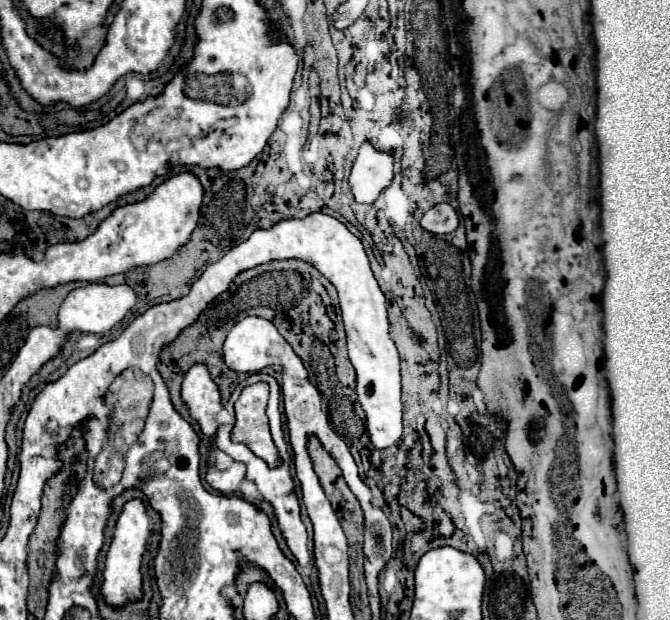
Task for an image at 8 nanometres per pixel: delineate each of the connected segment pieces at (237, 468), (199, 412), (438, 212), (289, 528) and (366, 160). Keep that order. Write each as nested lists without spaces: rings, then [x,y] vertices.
[[[213,458],[207,462],[205,480],[217,492],[223,492],[223,494],[239,494],[241,492],[241,480],[243,478],[245,478],[245,464],[233,462],[227,470],[219,470],[215,466],[215,460]]]
[[[191,368],[183,376],[181,400],[189,410],[189,416],[199,424],[201,434],[209,438],[209,450],[215,450],[217,414],[223,408],[223,398],[215,390],[215,384],[205,374],[191,374]]]
[[[437,204],[425,212],[421,226],[431,234],[447,234],[459,226],[459,216],[449,204]]]
[[[277,518],[277,526],[281,530],[281,536],[285,544],[289,546],[291,554],[299,562],[299,566],[305,566],[311,562],[311,554],[307,550],[307,530],[301,522],[301,518]]]
[[[365,142],[351,166],[349,186],[355,202],[371,204],[393,180],[393,154],[377,152]]]

